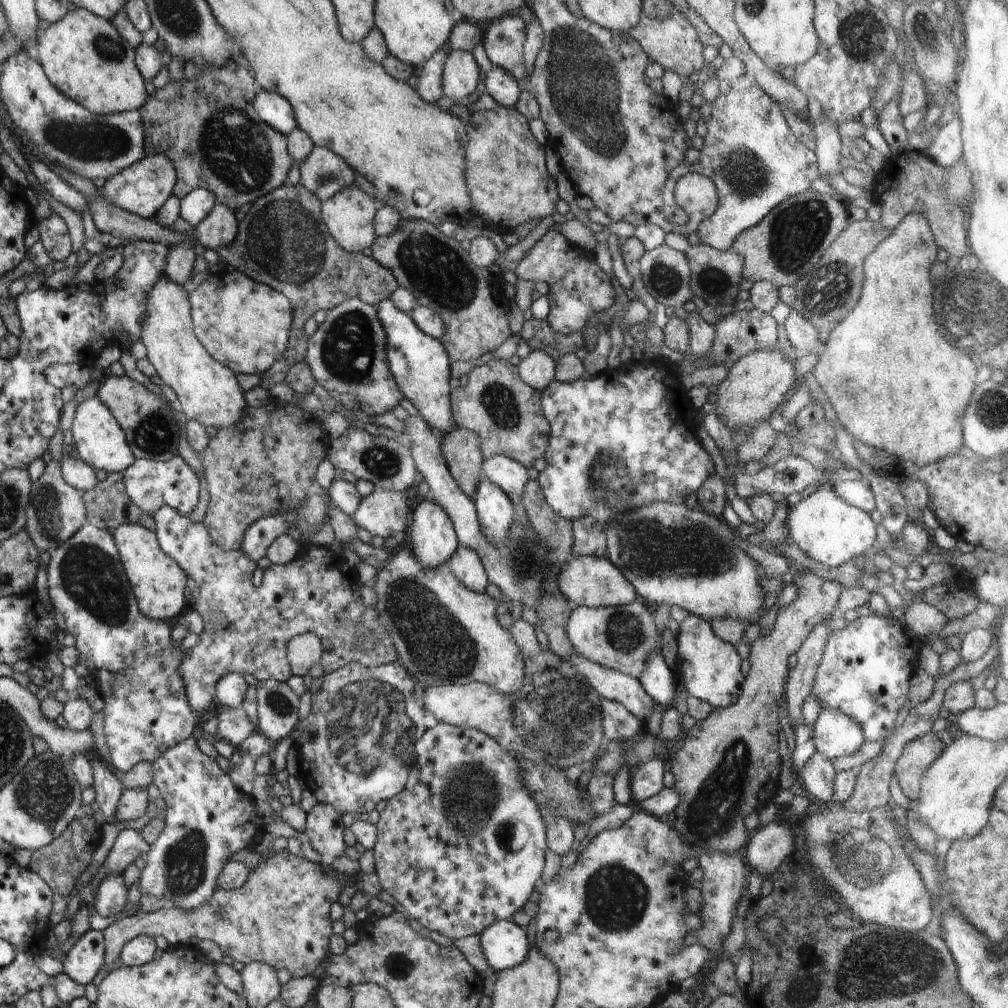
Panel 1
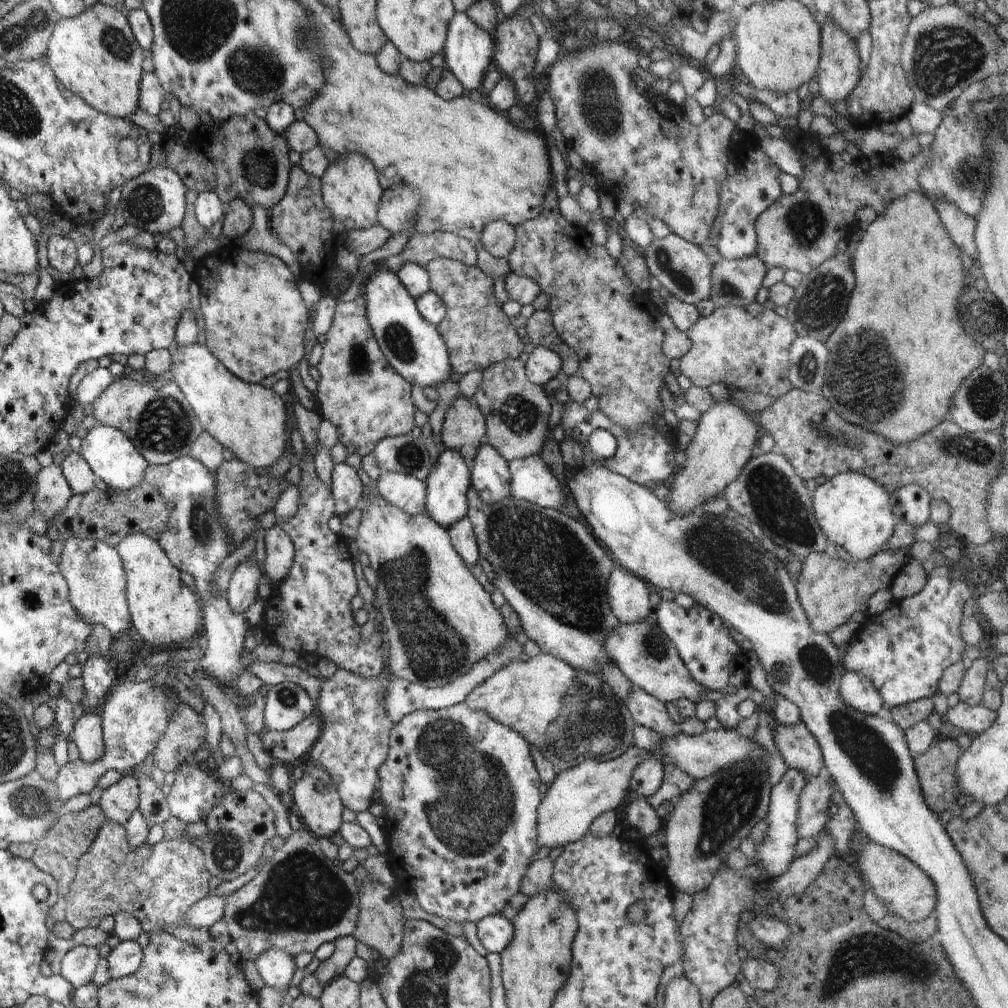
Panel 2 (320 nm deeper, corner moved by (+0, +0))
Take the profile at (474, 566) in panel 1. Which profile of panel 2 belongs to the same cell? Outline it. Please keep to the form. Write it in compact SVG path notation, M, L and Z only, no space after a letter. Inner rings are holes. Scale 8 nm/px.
M464 515L446 528L456 552L462 557L469 569L479 560L479 548L470 519Z

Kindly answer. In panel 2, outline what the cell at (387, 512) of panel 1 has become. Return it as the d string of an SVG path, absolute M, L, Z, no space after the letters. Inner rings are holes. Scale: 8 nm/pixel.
M382 473L376 482L377 491L390 504L414 516L425 512L427 484L408 473Z

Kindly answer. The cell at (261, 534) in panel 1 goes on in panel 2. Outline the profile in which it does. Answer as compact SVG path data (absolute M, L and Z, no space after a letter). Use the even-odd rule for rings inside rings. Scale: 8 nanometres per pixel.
M247 557L246 560L244 560L242 563L240 563L237 567L236 570L234 571L234 573L231 576L230 582L229 582L229 586L228 586L228 600L230 601L230 606L232 609L232 612L235 613L243 613L244 611L247 611L255 602L256 600L258 600L258 580L260 580L260 577L262 576L259 566L257 565L257 562L255 561L254 563L250 563L250 562L245 562L247 561Z

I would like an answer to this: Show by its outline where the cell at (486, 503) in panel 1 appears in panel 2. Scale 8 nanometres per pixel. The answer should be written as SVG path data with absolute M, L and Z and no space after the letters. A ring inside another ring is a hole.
M483 442L470 463L471 487L486 504L511 496L509 463L490 443Z

